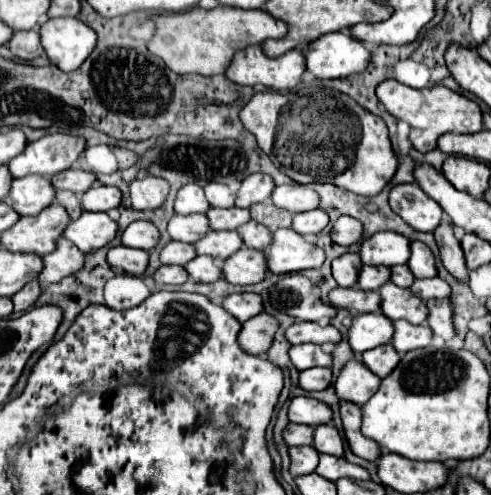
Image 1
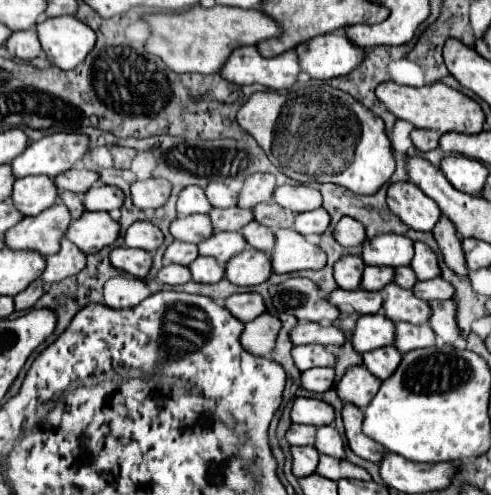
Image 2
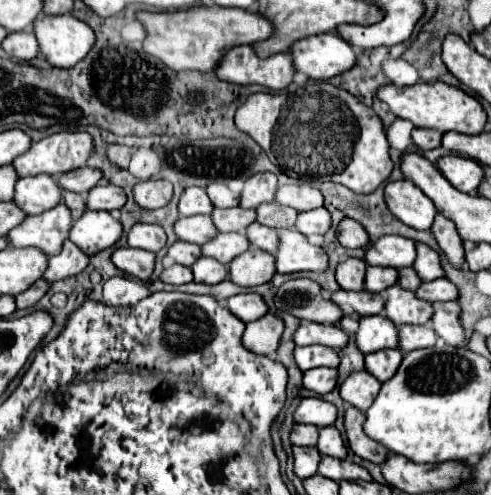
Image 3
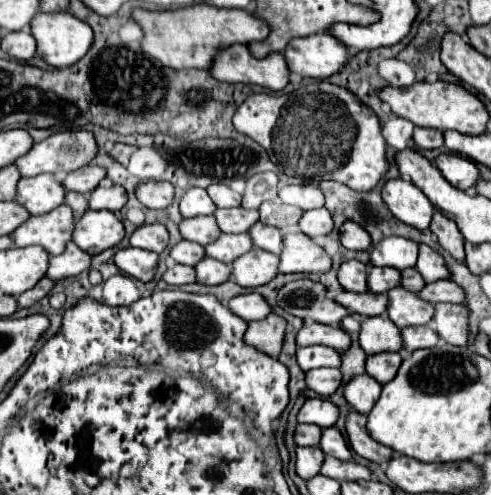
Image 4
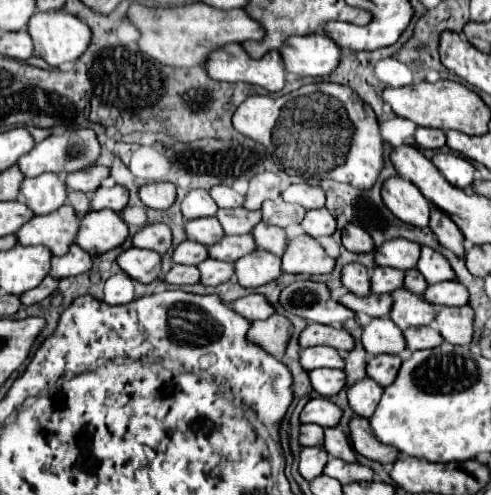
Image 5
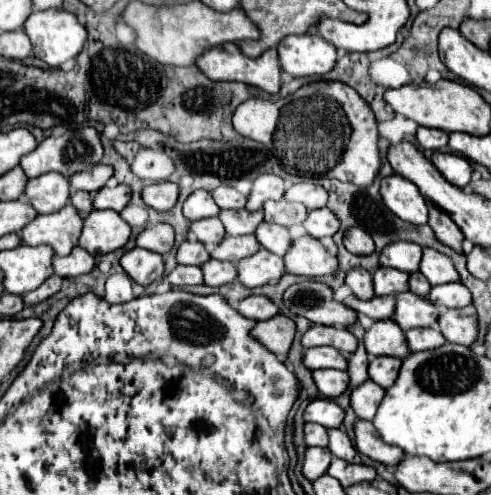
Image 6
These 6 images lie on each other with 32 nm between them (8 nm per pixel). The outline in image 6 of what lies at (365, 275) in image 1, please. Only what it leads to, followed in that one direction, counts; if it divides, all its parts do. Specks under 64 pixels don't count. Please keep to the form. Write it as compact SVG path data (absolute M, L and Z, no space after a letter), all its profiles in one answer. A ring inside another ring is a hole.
M378 268L374 272L374 290L378 296L388 296L388 294L398 294L406 292L408 288L408 274L394 270L394 268Z

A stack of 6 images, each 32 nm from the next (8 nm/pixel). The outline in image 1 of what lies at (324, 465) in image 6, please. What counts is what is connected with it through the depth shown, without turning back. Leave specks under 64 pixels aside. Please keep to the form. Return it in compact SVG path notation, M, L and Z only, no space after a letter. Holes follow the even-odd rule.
M298 446L290 448L290 474L292 476L304 476L312 474L318 466L318 452L314 446Z

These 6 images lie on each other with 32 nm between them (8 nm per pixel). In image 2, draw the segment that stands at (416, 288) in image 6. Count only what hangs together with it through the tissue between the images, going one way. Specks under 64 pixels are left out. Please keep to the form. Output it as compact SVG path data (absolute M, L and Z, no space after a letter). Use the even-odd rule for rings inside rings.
M400 266L400 268L396 268L396 280L394 280L400 288L408 288L408 290L412 290L414 288L414 284L418 282L418 278L416 278L416 274L414 274L414 270L412 268L408 268L408 266Z

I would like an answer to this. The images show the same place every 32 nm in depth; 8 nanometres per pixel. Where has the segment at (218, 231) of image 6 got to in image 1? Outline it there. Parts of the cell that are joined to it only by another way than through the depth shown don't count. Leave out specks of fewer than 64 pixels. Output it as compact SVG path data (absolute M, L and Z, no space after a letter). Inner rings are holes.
M176 214L168 224L168 234L172 236L172 240L180 242L198 242L208 234L208 230L210 226L206 214L188 214L188 216Z

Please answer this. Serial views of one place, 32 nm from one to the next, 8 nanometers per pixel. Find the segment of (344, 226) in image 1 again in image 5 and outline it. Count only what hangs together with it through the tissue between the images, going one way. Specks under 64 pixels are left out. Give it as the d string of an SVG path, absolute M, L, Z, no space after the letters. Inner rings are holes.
M352 224L348 228L344 228L342 232L342 244L346 250L362 254L362 252L372 252L374 250L374 242L368 236L368 232L364 232L364 228Z

